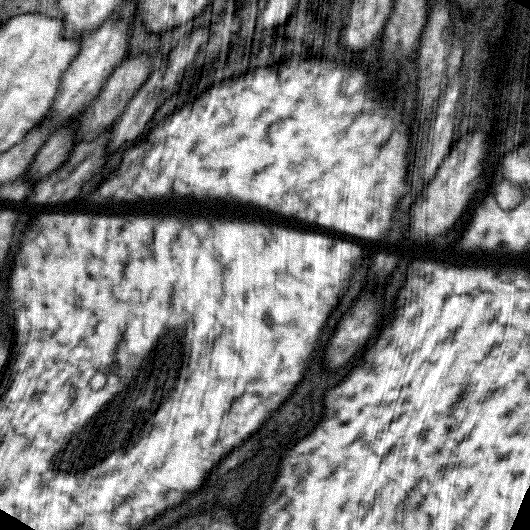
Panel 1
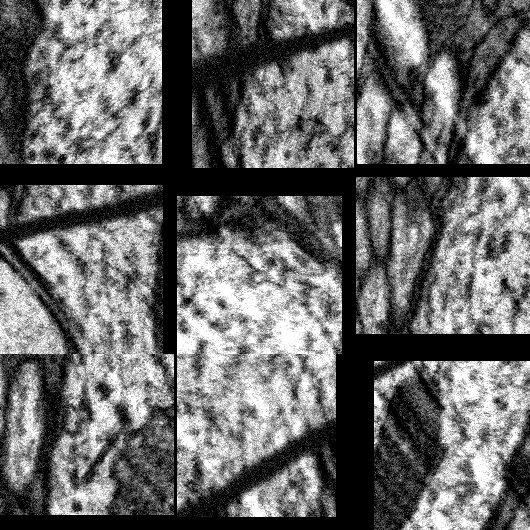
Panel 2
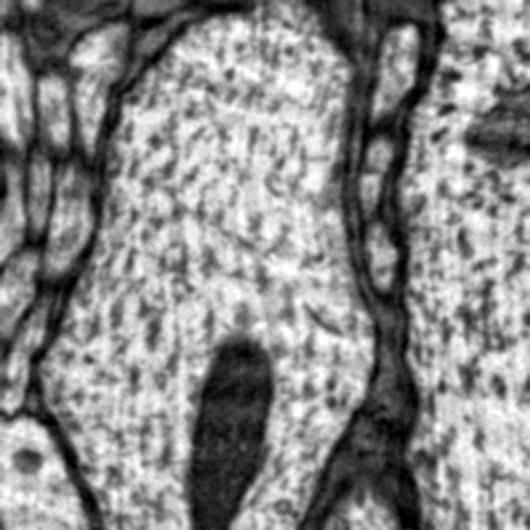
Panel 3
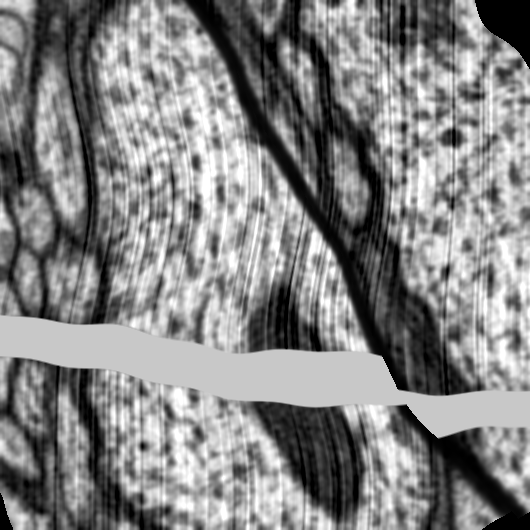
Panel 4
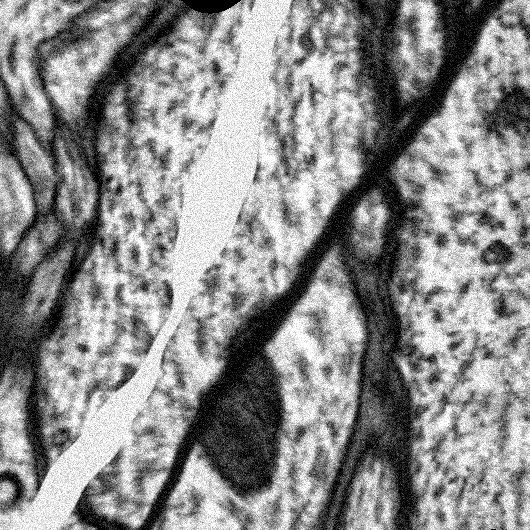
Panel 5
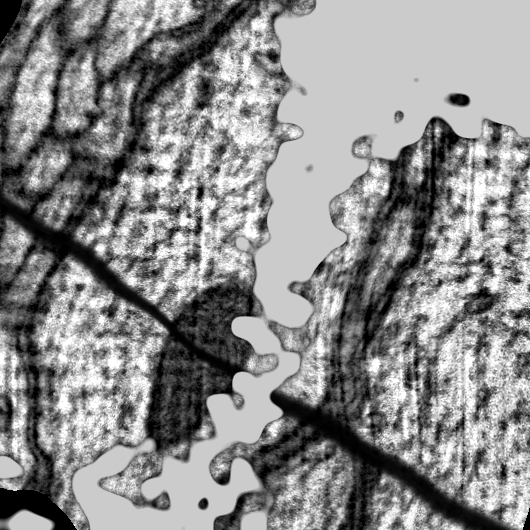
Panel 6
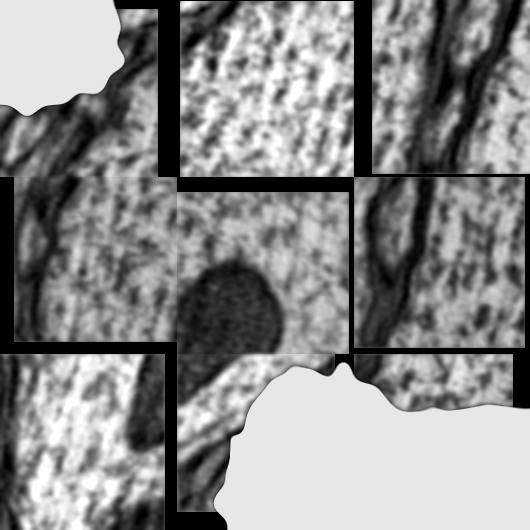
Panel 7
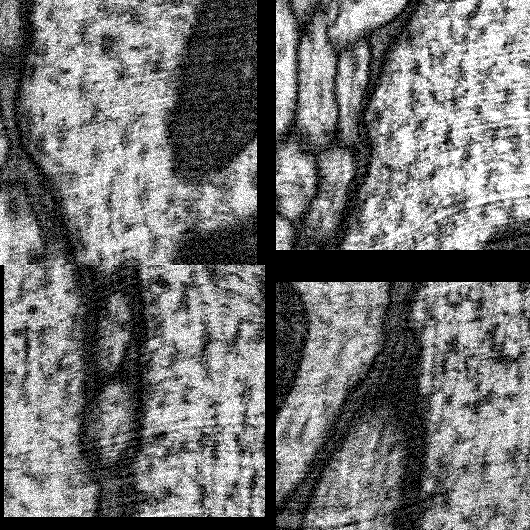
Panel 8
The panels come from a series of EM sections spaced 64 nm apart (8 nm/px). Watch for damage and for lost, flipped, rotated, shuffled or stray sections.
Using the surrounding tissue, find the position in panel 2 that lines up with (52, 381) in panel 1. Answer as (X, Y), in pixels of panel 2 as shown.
(96, 295)

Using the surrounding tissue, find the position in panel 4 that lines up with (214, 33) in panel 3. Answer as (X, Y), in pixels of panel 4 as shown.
(116, 49)

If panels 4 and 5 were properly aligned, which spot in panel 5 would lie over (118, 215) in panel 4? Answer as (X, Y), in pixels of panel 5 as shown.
(115, 170)

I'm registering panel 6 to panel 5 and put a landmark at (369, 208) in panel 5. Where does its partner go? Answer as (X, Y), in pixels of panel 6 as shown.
(392, 255)

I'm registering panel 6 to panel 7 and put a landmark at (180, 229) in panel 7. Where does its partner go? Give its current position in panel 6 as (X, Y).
(188, 249)

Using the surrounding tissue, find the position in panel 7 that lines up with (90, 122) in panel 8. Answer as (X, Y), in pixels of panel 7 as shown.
(103, 323)

